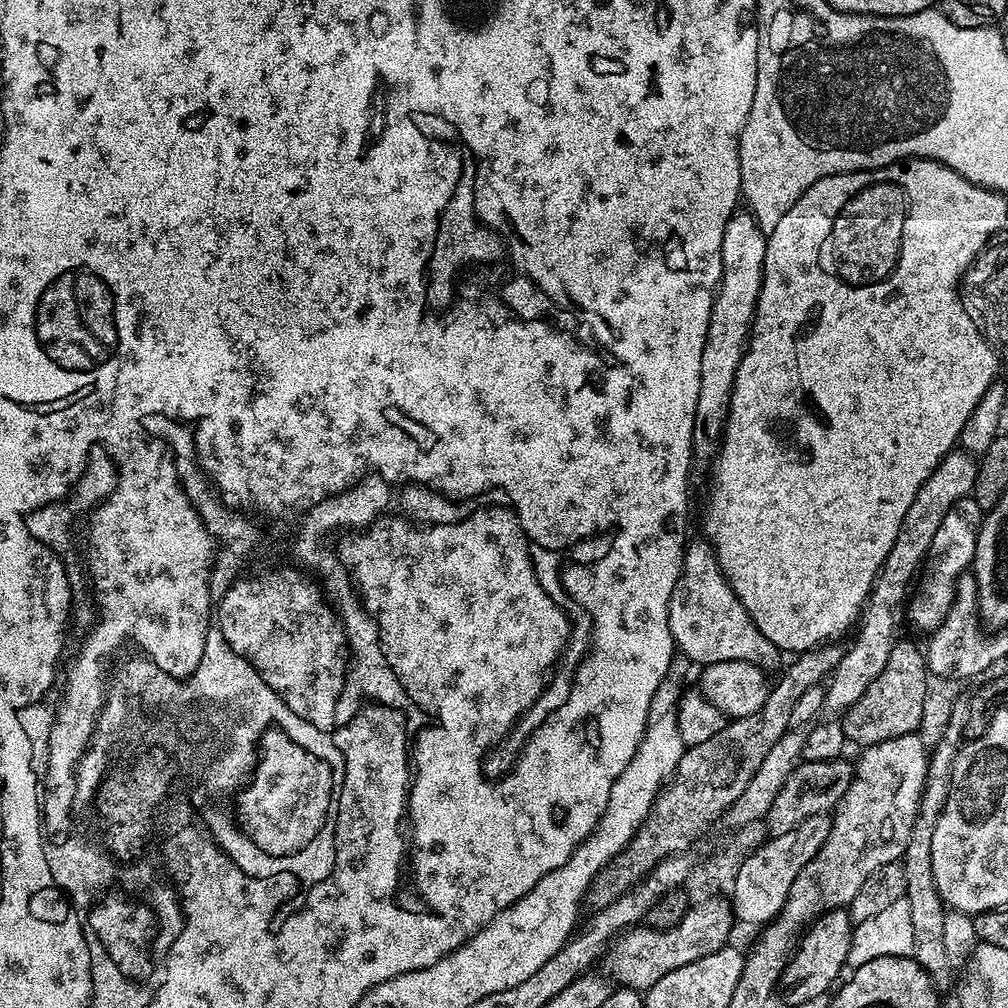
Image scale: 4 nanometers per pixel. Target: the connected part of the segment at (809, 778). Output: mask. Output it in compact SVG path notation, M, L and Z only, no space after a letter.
M847 759L827 760L826 762L810 762L804 760L782 782L782 790L774 794L774 802L770 802L770 810L764 815L763 823L768 824L769 837L786 834L794 830L798 822L806 822L806 818L814 818L814 814L828 814L840 803L841 798L852 781L854 771Z

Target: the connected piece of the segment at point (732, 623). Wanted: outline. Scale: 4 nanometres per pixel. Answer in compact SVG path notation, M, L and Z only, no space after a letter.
M689 539L684 550L684 565L676 583L674 594L668 607L670 634L677 649L687 656L689 661L703 666L723 660L745 660L765 670L782 659L780 649L754 626L746 606L738 602L738 594L724 577L724 571L716 557L716 551L707 539Z

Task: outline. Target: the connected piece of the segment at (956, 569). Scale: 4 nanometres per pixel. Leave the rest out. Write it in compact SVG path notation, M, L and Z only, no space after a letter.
M967 496L952 507L946 518L942 518L942 526L938 526L938 534L934 534L928 559L924 561L922 571L919 573L918 587L906 604L907 623L909 620L918 631L924 632L923 634L931 634L940 625L942 618L946 618L950 610L950 602L954 602L954 590L958 578L964 571L971 569L976 539L985 515L978 502Z

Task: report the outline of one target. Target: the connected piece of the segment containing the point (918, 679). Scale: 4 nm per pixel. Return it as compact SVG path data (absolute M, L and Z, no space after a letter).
M897 639L882 674L878 674L862 698L858 698L858 702L854 702L854 706L843 713L845 741L852 743L853 740L859 746L867 746L886 742L886 738L898 738L902 734L916 732L922 722L922 702L925 701L929 675L925 653L921 649L919 652L908 640Z

